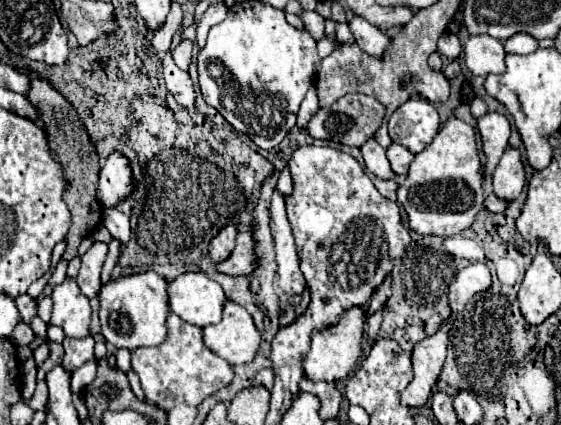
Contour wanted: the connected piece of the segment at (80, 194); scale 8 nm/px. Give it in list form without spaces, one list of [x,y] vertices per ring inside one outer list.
[[[32,79],[28,99],[32,105],[36,105],[40,109],[40,117],[42,117],[44,125],[48,127],[50,145],[54,145],[56,157],[62,163],[66,179],[68,179],[68,189],[64,193],[64,201],[68,203],[68,209],[72,213],[72,227],[68,231],[68,247],[62,257],[70,261],[74,255],[78,255],[78,245],[80,245],[82,237],[92,233],[102,223],[102,207],[96,201],[98,171],[100,171],[98,159],[100,157],[96,153],[96,147],[94,147],[88,131],[84,129],[76,109],[72,107],[70,101],[66,101],[66,97],[52,83],[48,83],[44,79]]]

